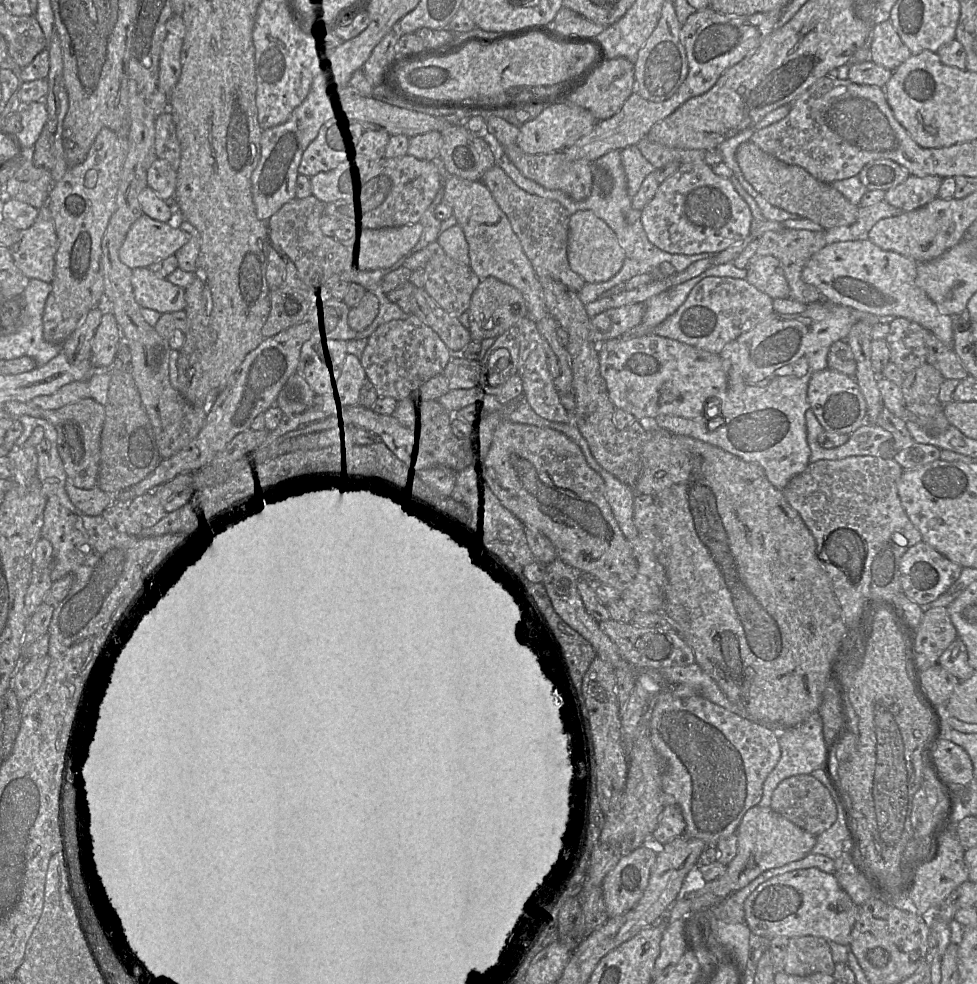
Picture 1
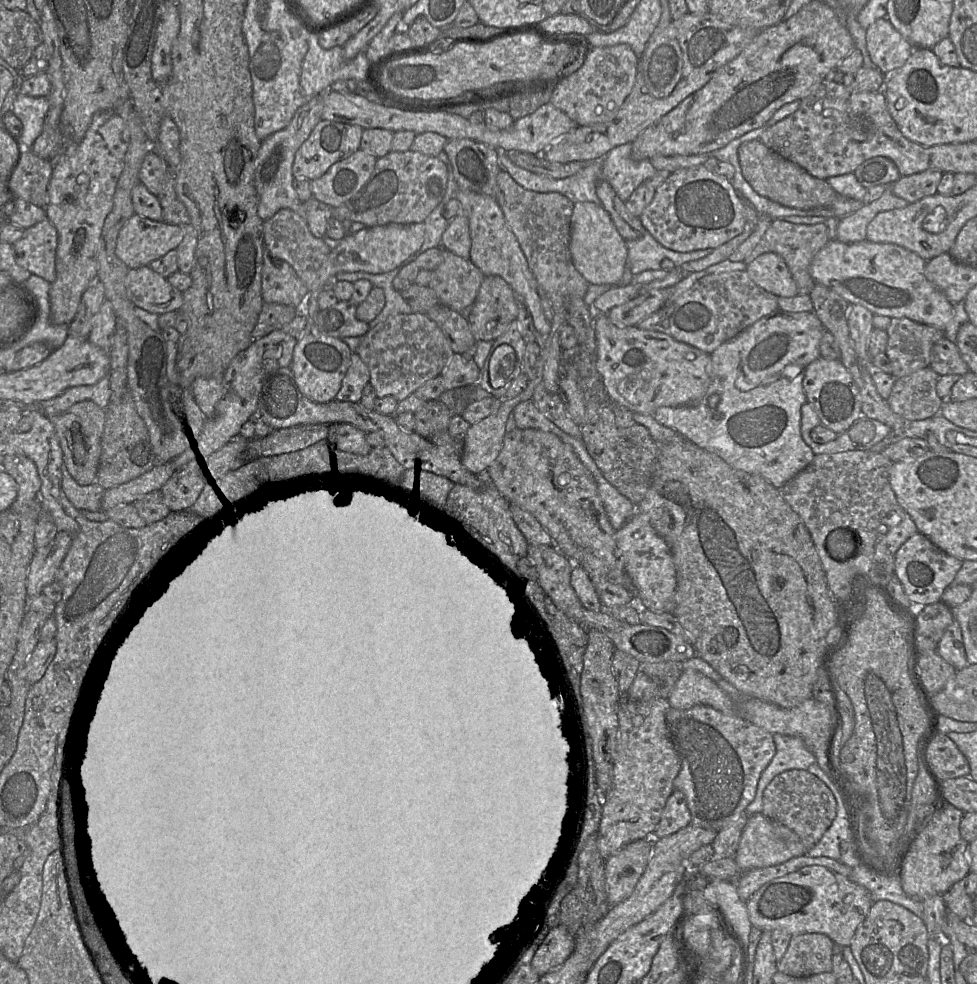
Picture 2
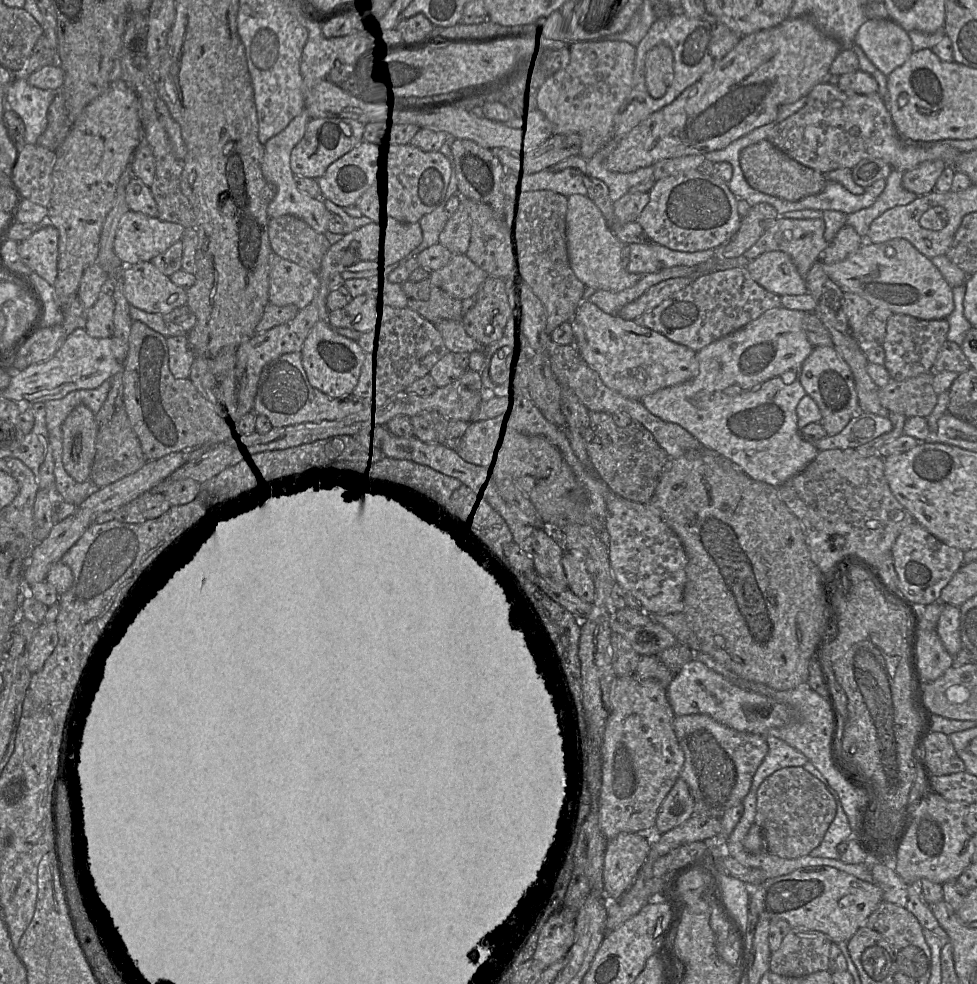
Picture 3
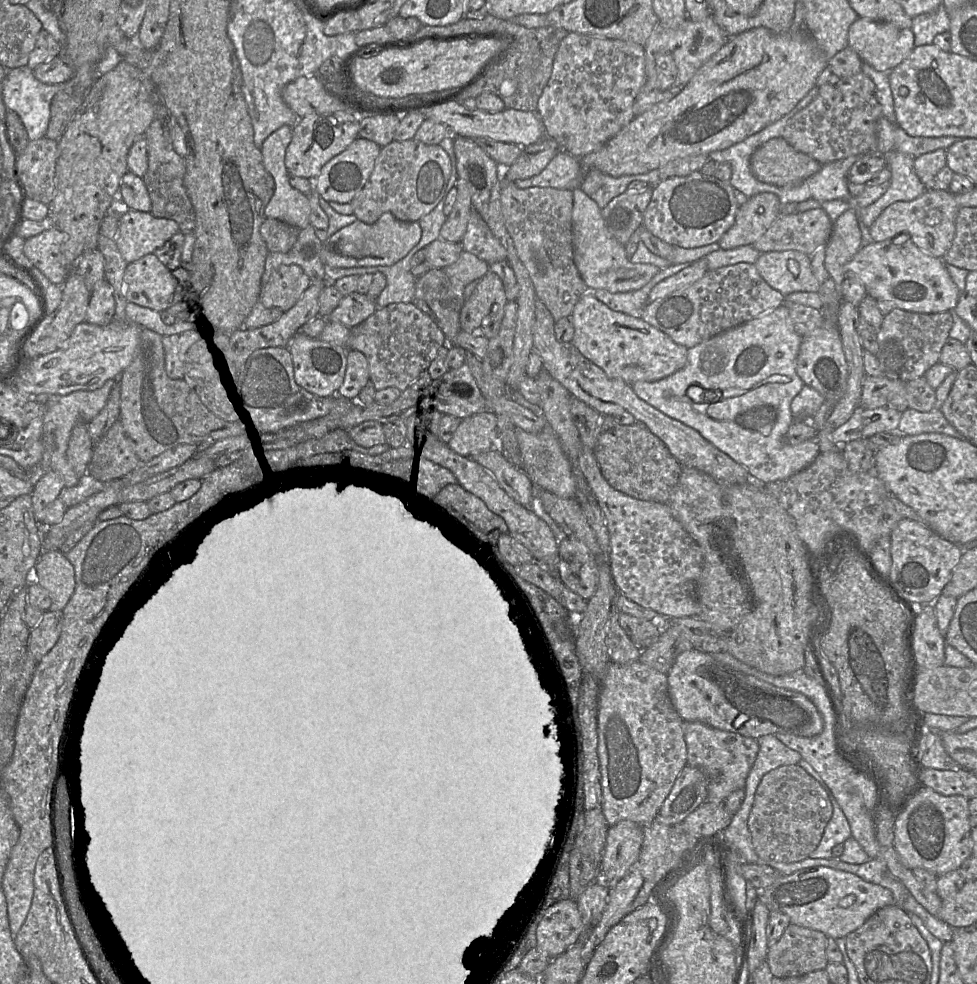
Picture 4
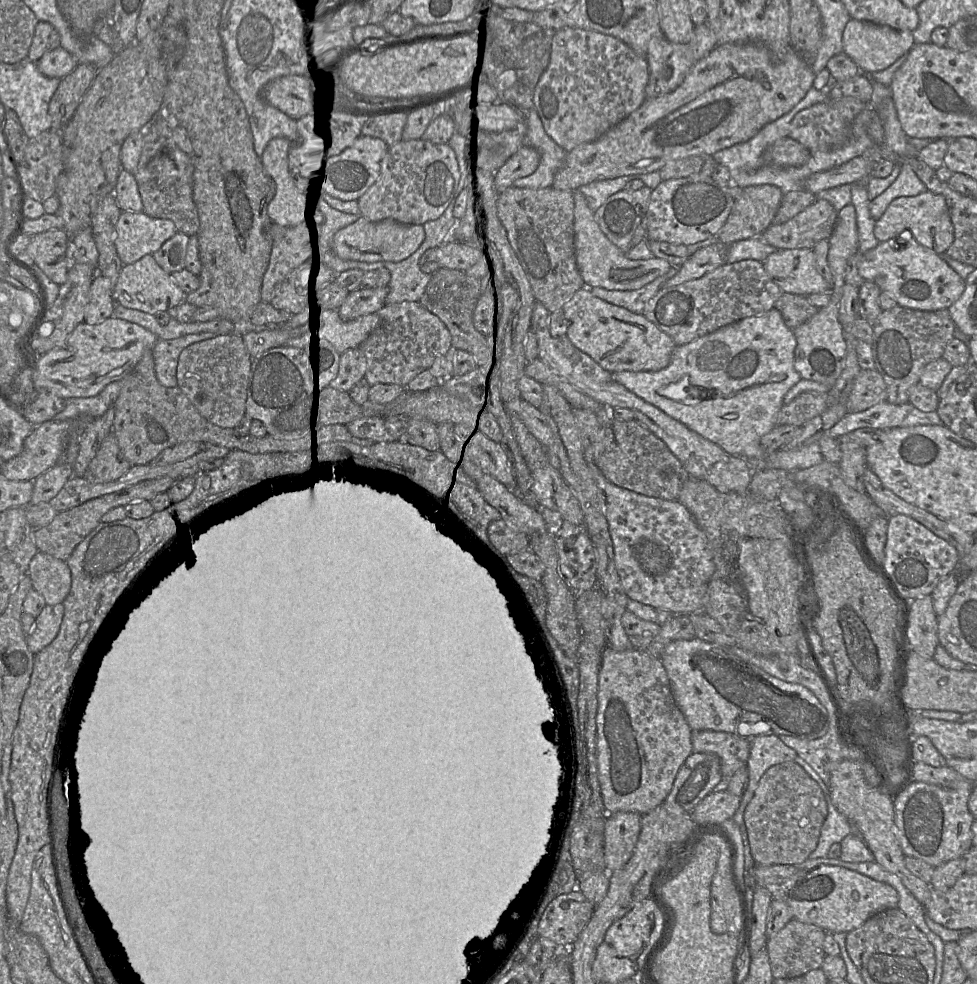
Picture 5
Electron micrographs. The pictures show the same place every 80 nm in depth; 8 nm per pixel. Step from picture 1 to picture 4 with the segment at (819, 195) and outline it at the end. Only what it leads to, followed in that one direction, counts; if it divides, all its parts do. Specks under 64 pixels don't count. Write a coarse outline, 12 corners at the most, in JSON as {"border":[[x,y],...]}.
{"border":[[782,137],[750,157],[754,177],[778,187],[818,172],[812,157]]}

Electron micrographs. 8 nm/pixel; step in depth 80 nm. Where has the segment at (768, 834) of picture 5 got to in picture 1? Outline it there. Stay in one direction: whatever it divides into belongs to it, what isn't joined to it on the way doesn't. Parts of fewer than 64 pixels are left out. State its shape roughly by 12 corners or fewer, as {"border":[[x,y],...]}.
{"border":[[810,774],[775,788],[770,807],[818,836],[836,821],[828,789]]}

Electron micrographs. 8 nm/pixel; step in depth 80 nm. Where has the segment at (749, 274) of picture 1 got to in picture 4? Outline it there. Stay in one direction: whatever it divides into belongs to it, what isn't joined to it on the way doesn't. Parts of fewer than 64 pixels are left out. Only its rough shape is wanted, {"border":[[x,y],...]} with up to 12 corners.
{"border":[[761,254],[760,276],[784,296],[818,292],[811,256]]}

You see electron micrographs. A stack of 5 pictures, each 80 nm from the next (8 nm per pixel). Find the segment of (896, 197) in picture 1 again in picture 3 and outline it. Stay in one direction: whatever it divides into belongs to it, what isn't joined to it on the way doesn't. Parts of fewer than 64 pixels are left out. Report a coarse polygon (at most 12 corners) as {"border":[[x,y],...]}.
{"border":[[925,161],[903,173],[902,186],[917,196],[935,189],[947,166]]}

